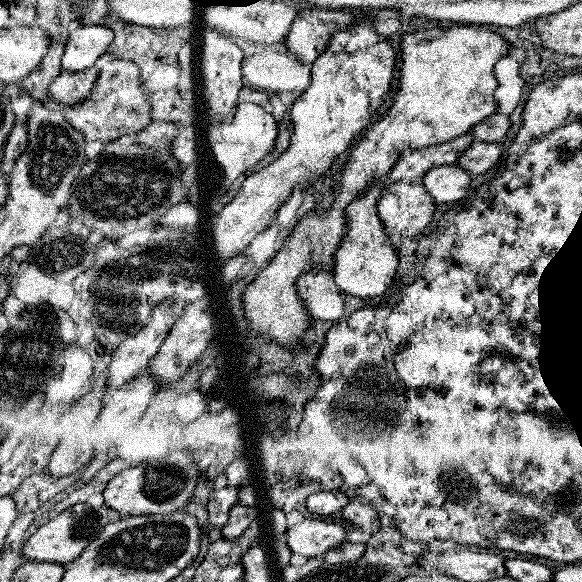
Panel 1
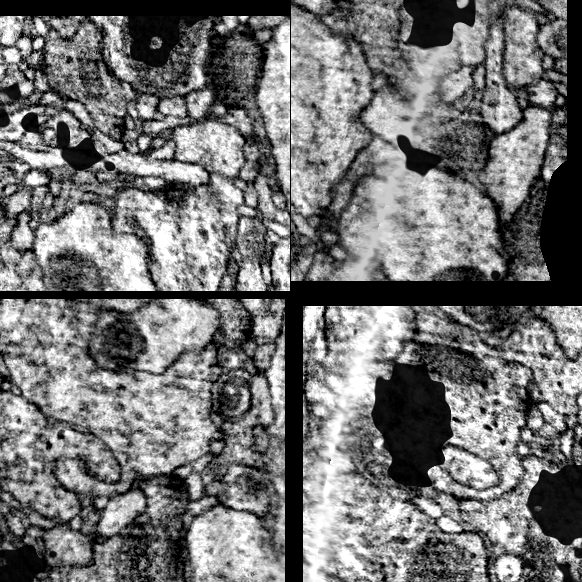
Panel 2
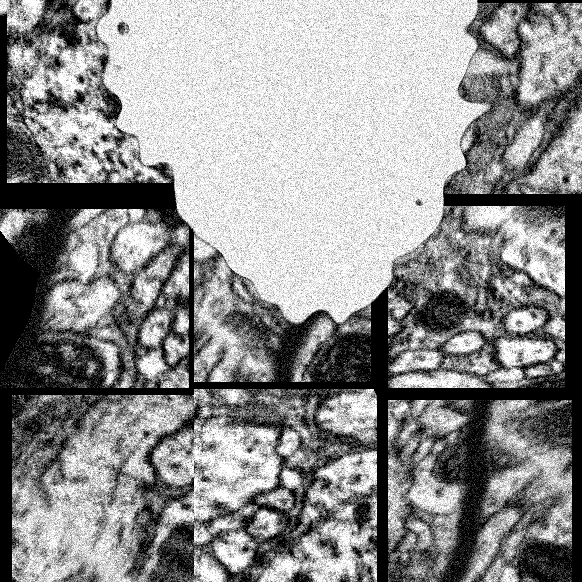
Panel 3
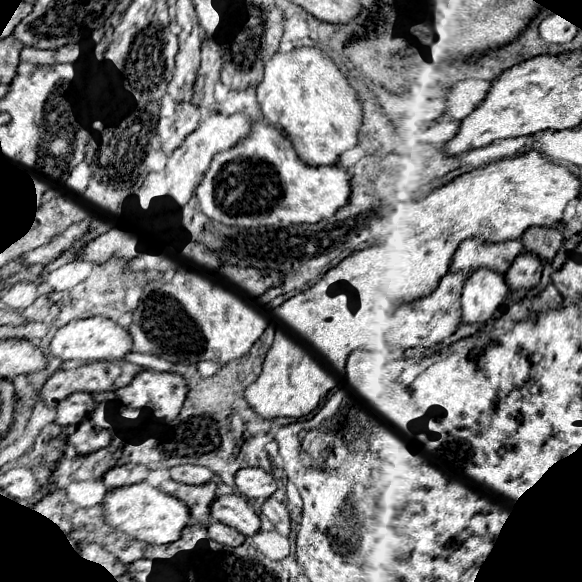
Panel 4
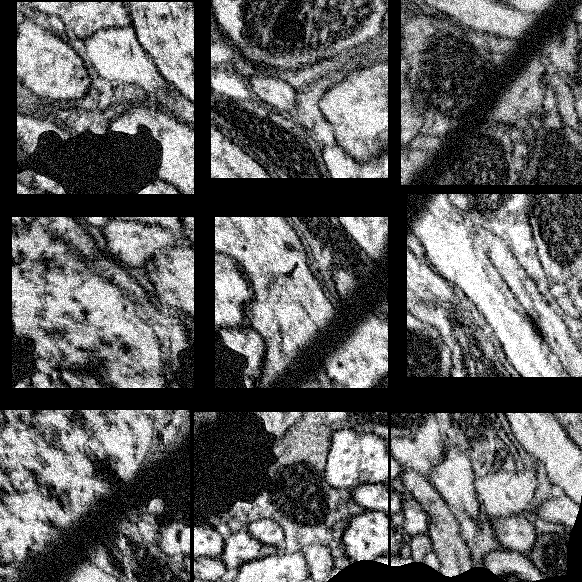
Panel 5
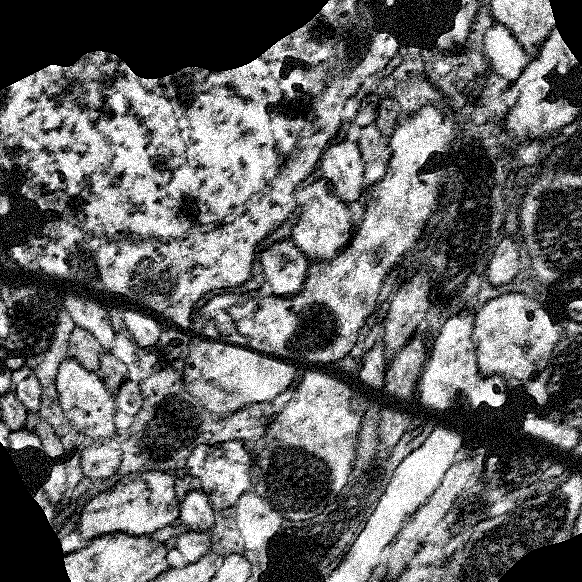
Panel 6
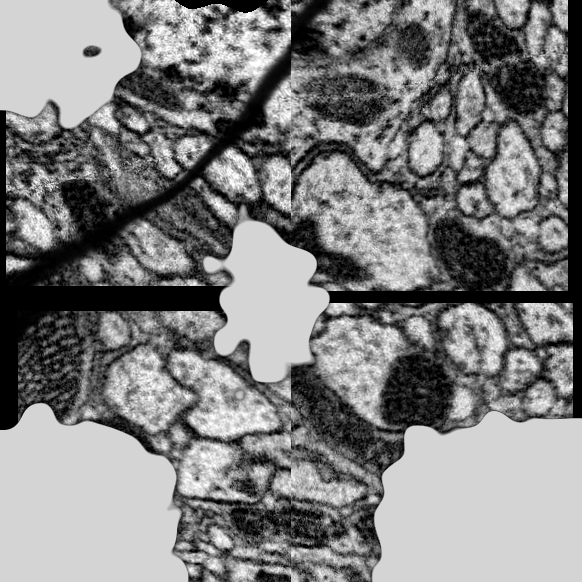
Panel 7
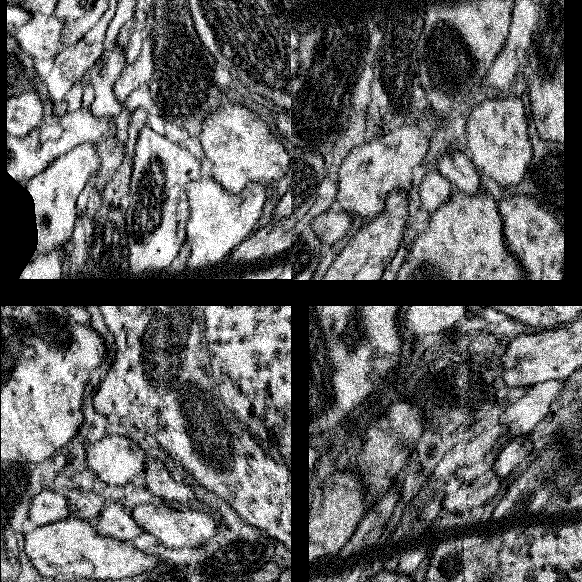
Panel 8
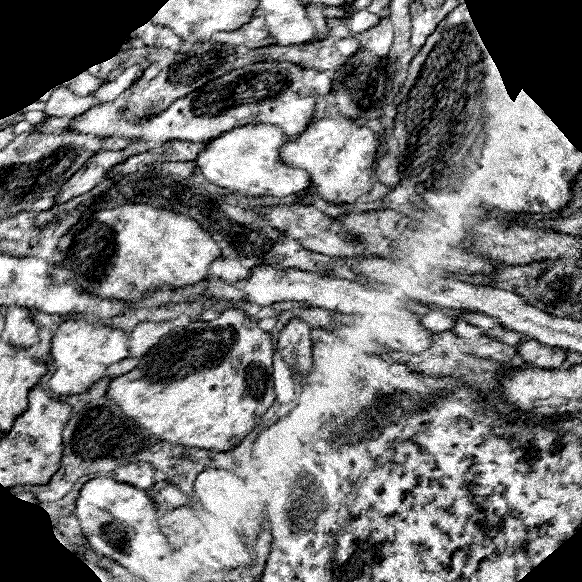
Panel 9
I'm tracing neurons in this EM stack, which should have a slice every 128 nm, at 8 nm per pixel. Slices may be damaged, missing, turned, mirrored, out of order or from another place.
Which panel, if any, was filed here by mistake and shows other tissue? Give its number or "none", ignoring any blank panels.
2

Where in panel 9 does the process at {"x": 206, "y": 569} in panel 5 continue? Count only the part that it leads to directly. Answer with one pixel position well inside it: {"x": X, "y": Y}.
{"x": 180, "y": 526}

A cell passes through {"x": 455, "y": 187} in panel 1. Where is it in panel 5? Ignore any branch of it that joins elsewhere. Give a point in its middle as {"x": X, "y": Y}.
{"x": 132, "y": 241}

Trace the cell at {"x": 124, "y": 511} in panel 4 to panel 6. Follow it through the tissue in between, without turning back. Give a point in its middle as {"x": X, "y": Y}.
{"x": 87, "y": 404}

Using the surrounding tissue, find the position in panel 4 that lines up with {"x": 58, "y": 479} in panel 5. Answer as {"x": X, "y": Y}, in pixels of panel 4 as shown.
{"x": 469, "y": 523}

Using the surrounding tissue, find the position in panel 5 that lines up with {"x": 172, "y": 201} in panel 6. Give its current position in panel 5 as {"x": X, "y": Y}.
{"x": 108, "y": 416}

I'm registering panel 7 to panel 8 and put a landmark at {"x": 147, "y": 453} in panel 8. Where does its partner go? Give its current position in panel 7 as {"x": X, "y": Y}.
{"x": 415, "y": 111}

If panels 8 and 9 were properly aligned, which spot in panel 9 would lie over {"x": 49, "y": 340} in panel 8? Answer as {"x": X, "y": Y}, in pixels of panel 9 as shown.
{"x": 257, "y": 368}

